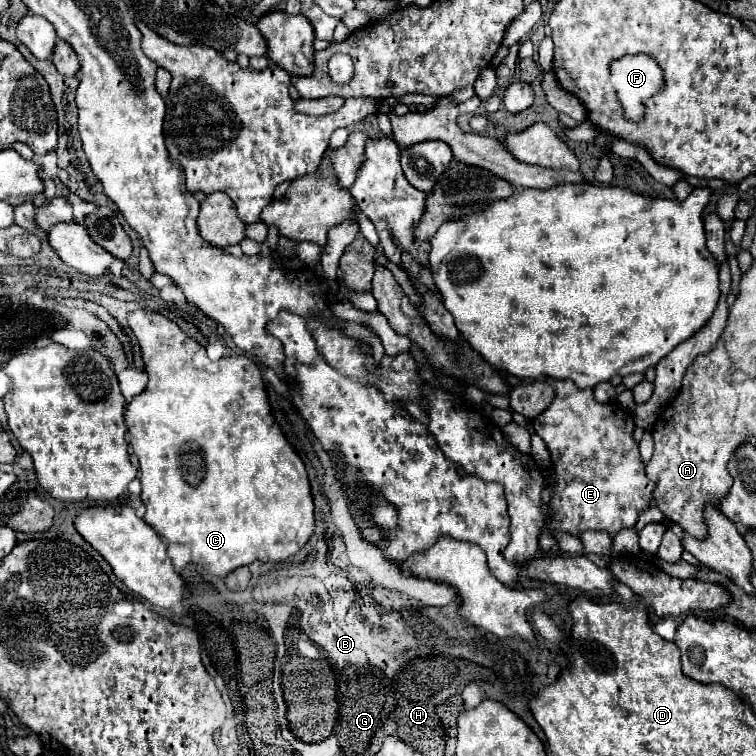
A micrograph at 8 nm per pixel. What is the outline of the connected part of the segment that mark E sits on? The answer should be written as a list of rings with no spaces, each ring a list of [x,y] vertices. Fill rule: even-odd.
[[[547,378],[557,390],[553,404],[535,418],[535,432],[545,440],[553,470],[557,474],[557,480],[553,484],[553,498],[551,498],[551,512],[549,520],[545,524],[545,530],[541,532],[539,544],[543,552],[555,552],[557,544],[553,540],[553,530],[563,530],[567,534],[579,536],[585,530],[607,530],[611,536],[615,536],[619,530],[635,526],[639,514],[651,506],[653,502],[653,490],[655,484],[647,480],[645,464],[639,458],[639,446],[633,440],[635,423],[633,414],[625,412],[617,404],[601,404],[595,400],[593,390],[585,388],[579,390],[571,380],[551,380]]]

